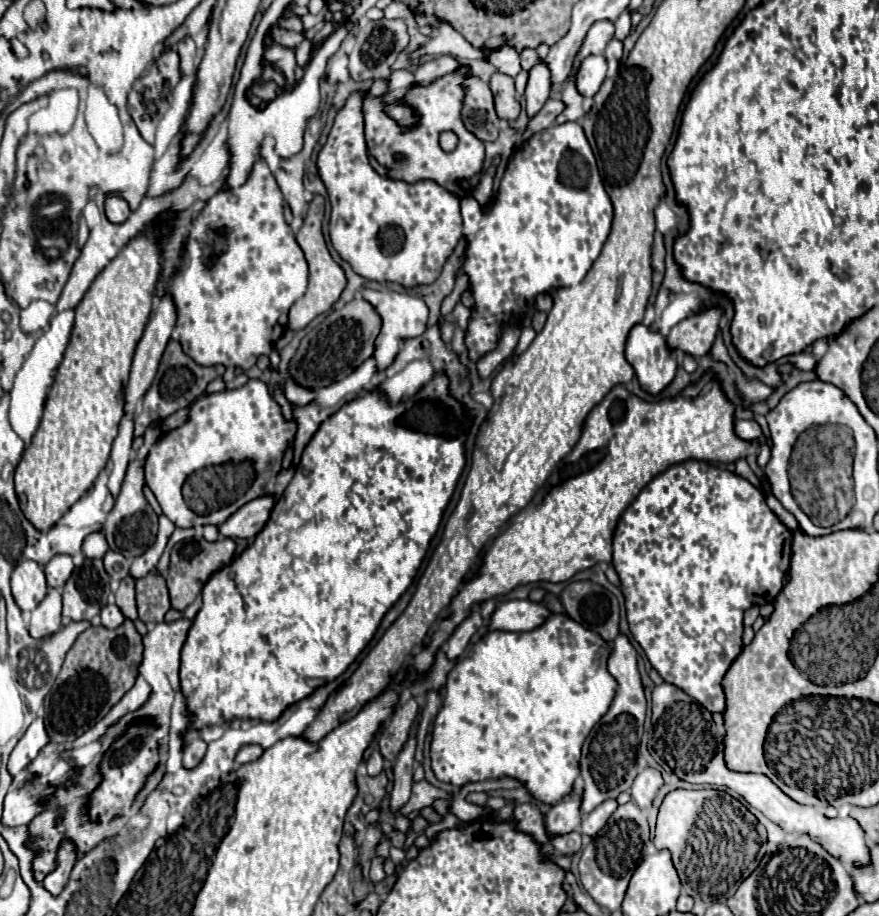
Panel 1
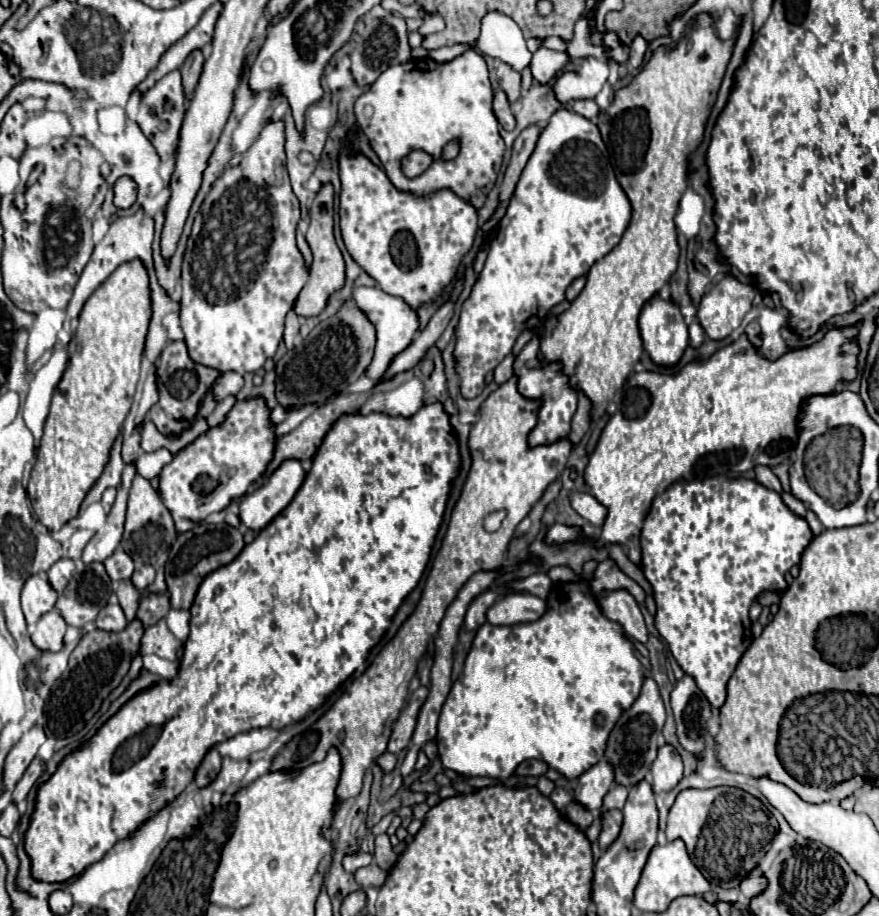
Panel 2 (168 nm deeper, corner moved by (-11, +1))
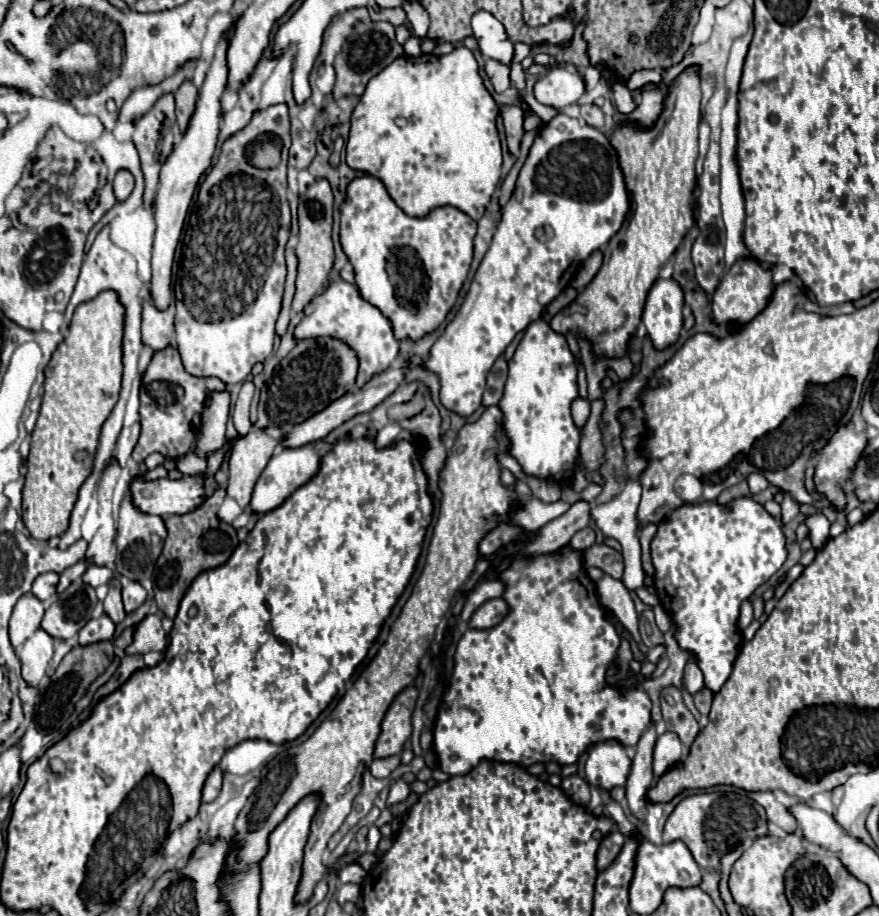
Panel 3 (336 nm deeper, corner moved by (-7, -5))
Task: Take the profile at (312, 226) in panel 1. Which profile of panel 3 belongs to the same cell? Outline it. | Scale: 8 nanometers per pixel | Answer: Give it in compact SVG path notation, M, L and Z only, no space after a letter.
M317 178L307 192L299 198L299 244L295 248L295 256L299 260L297 266L297 290L293 298L293 310L301 312L313 296L323 288L327 276L333 268L333 242L331 242L331 226L333 226L333 192L325 178Z

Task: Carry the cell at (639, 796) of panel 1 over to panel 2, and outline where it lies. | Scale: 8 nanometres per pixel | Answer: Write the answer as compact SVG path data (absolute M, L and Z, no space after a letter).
M661 746L659 756L651 768L651 786L655 794L669 792L683 778L683 764L679 754L671 746Z

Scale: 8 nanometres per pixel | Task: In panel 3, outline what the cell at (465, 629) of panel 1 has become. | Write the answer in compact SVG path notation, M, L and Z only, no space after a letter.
M481 580L475 584L475 588L467 594L463 610L461 610L461 618L467 622L471 618L471 614L485 602L491 598L501 598L505 590L505 584L499 580Z

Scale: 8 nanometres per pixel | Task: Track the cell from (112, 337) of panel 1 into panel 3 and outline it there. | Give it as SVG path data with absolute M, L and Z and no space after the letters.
M101 292L95 300L79 304L73 314L69 336L57 346L45 368L45 394L39 410L35 430L31 432L31 450L25 460L27 474L23 486L23 510L21 518L31 538L49 540L61 536L69 526L69 516L77 500L77 490L91 472L91 458L95 456L97 440L103 422L111 414L115 400L119 398L121 364L121 338L123 338L123 306L115 292Z

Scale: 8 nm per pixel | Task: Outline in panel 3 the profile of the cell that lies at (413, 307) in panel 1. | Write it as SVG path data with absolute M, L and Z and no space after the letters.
M345 280L331 282L321 294L313 298L315 310L307 314L297 326L295 326L295 340L307 340L307 338L319 338L329 336L345 342L357 352L359 358L359 374L357 374L357 386L365 386L375 374L387 370L399 356L399 344L393 336L391 322L375 308L373 304L365 302L357 288Z

